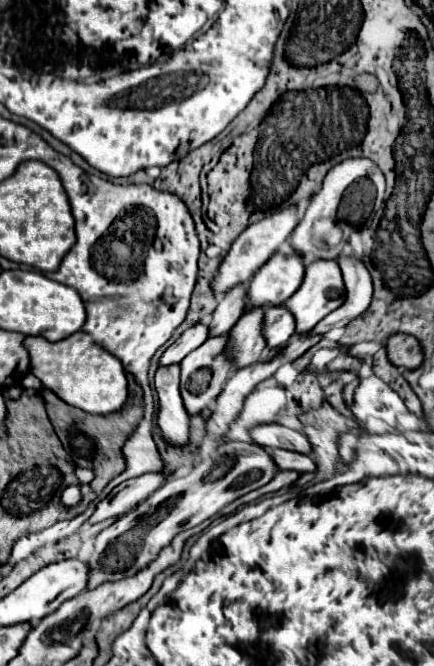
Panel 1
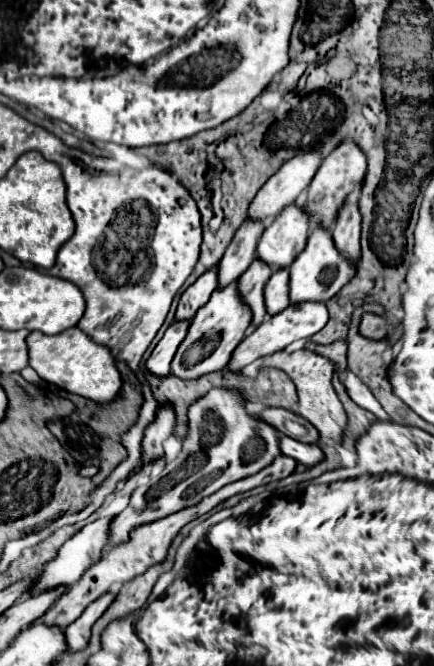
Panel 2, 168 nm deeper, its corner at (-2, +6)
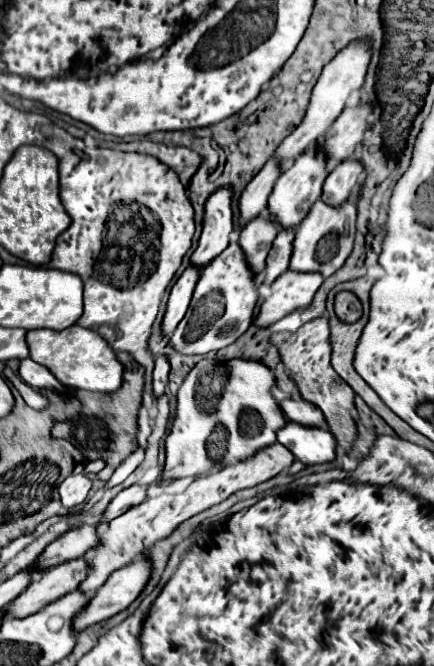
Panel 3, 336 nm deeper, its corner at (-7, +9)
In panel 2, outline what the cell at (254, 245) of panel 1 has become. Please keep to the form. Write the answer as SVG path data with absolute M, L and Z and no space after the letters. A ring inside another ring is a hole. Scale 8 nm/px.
M311 149L301 151L285 161L257 191L249 207L249 217L275 217L275 213L283 209L283 205L295 203L299 193L309 187L311 177L321 165L321 159L323 155L319 153L319 149Z

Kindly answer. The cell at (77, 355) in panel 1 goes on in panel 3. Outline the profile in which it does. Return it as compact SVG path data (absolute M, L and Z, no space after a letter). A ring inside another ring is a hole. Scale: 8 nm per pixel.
M70 326L68 330L32 330L26 334L30 346L30 358L46 366L64 386L90 390L90 392L116 392L122 384L122 364L116 360L114 350L94 330L82 326Z

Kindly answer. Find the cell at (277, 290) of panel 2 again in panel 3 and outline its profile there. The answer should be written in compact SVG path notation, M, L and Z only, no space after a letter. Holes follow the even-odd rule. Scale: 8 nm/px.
M284 230L276 236L266 262L266 272L264 272L266 286L272 286L270 282L276 282L276 278L280 278L280 274L284 274L284 270L290 268L288 262L292 256L292 238L294 238L294 232L290 230Z

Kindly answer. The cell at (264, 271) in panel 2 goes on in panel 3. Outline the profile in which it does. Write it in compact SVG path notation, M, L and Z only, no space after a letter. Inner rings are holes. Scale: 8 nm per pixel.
M260 216L242 228L240 248L244 250L246 262L254 276L260 276L264 272L268 250L272 248L272 242L274 242L276 234L280 234L280 230L282 230L282 226L278 226L276 222L272 222L266 216Z

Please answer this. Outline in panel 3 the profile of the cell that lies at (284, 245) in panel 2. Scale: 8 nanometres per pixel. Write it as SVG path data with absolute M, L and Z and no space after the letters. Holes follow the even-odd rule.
M312 152L302 154L292 168L280 174L270 194L268 210L272 222L278 222L284 230L296 230L296 226L300 226L300 222L304 220L304 214L308 214L308 210L312 208L312 202L316 202L316 198L322 196L322 186L326 176L328 176L328 160L322 152L318 152L318 156L312 156Z

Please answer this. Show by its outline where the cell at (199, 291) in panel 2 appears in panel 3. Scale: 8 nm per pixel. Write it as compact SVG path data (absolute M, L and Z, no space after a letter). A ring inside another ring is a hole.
M230 188L216 190L206 202L204 214L204 230L198 242L198 248L192 254L192 264L202 270L228 246L232 230L232 210L230 210Z

